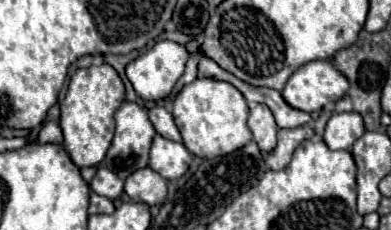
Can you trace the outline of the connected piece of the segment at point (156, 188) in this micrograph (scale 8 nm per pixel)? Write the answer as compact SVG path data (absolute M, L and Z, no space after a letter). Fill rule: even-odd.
M146 167L142 171L134 171L134 175L130 175L130 179L126 179L124 191L132 201L144 203L148 207L162 205L166 199L166 193L168 193L166 179L162 179L150 167Z

